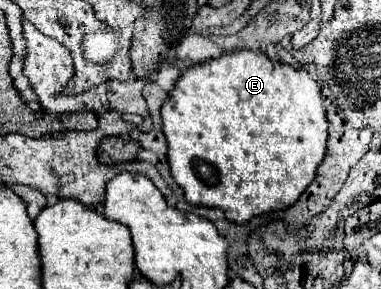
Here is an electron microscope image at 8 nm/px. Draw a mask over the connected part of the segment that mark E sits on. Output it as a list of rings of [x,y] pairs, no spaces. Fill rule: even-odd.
[[[233,50],[233,52],[221,54],[219,58],[199,62],[199,64],[187,68],[179,76],[179,80],[175,82],[173,90],[169,92],[167,100],[161,106],[163,134],[165,134],[167,146],[169,146],[167,160],[169,160],[169,166],[171,166],[171,176],[183,188],[187,202],[209,206],[209,208],[221,208],[225,212],[225,218],[231,220],[231,222],[237,222],[237,224],[249,222],[257,214],[265,214],[265,212],[271,212],[271,210],[283,210],[287,206],[291,206],[303,194],[303,190],[313,182],[315,170],[325,156],[325,150],[327,150],[327,118],[325,118],[323,110],[325,108],[323,108],[323,100],[321,100],[321,88],[307,74],[305,68],[293,68],[285,62],[273,62],[267,54],[253,52],[253,50]]]

